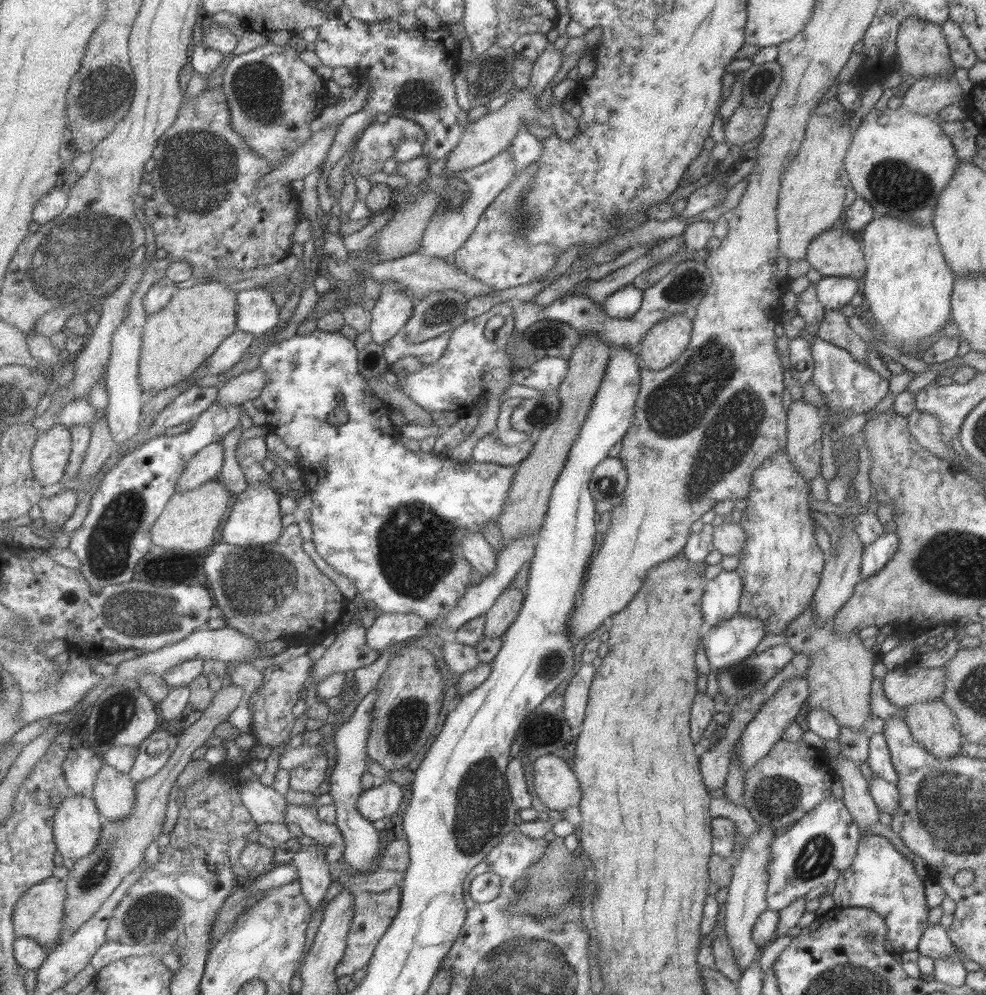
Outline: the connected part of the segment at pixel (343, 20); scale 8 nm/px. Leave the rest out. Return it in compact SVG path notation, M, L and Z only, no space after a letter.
M343 5L327 24L319 28L319 40L315 42L315 53L321 63L333 69L344 66L356 72L362 78L370 82L370 93L366 105L357 112L348 116L338 128L337 134L329 151L328 157L321 166L322 173L330 175L335 169L335 165L350 151L355 139L360 136L360 132L366 130L374 122L374 118L386 114L389 118L400 116L418 122L429 137L428 146L424 149L424 154L429 156L429 160L437 162L448 157L459 146L463 133L469 126L469 114L463 110L457 102L457 88L455 88L455 71L461 64L459 57L459 41L453 39L453 34L443 25L440 30L406 30L397 20L387 20L379 23L367 24L355 18L351 9Z

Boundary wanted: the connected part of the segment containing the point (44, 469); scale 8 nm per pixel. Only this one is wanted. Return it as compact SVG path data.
M57 424L47 433L41 433L32 454L36 479L43 486L62 482L72 452L72 433L65 424Z

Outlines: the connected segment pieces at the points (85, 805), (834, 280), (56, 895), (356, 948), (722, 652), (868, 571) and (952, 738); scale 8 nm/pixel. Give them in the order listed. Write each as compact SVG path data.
M76 794L64 800L55 815L54 826L61 856L77 862L95 853L106 820L88 794Z
M825 276L816 282L816 297L824 310L839 310L857 292L858 281L850 276Z
M46 879L43 883L32 887L19 900L14 912L16 936L29 936L38 940L43 946L55 944L65 928L65 900L67 900L67 879Z
M398 885L383 893L363 891L356 895L355 917L348 936L346 955L343 956L336 968L336 975L339 978L352 977L357 970L370 965L379 941L387 934L391 924L394 924L395 918L401 911L402 896L403 888L399 888Z
M736 613L727 620L722 620L717 624L711 625L709 630L702 636L701 645L707 654L709 664L714 671L720 671L725 667L730 670L730 666L743 660L755 650L764 635L764 626L759 617L750 617Z
M885 529L875 541L864 545L860 562L860 578L865 580L879 572L898 547L898 538L894 530Z
M940 699L915 701L903 707L910 735L938 759L960 752L962 736L955 713Z

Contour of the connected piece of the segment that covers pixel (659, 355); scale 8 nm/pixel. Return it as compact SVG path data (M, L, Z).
M690 313L676 314L654 324L639 343L639 368L659 371L675 362L687 348L692 325Z

